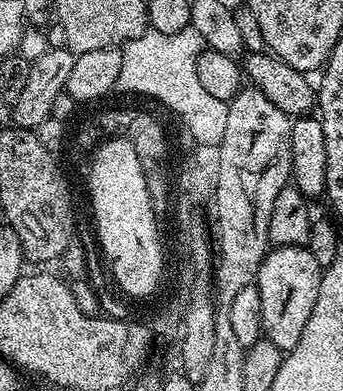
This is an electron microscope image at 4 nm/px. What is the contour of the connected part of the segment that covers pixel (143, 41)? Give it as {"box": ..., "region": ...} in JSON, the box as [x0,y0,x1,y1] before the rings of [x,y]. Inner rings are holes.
{"box":[120,26,228,142],"region":[[[191,26],[176,35],[165,35],[149,28],[140,37],[122,44],[120,48],[125,60],[120,65],[121,86],[130,91],[146,91],[166,100],[166,103],[185,116],[186,123],[189,123],[199,139],[213,142],[222,135],[222,128],[228,121],[228,109],[227,103],[209,96],[196,77],[194,66],[203,47],[202,40]]]}

